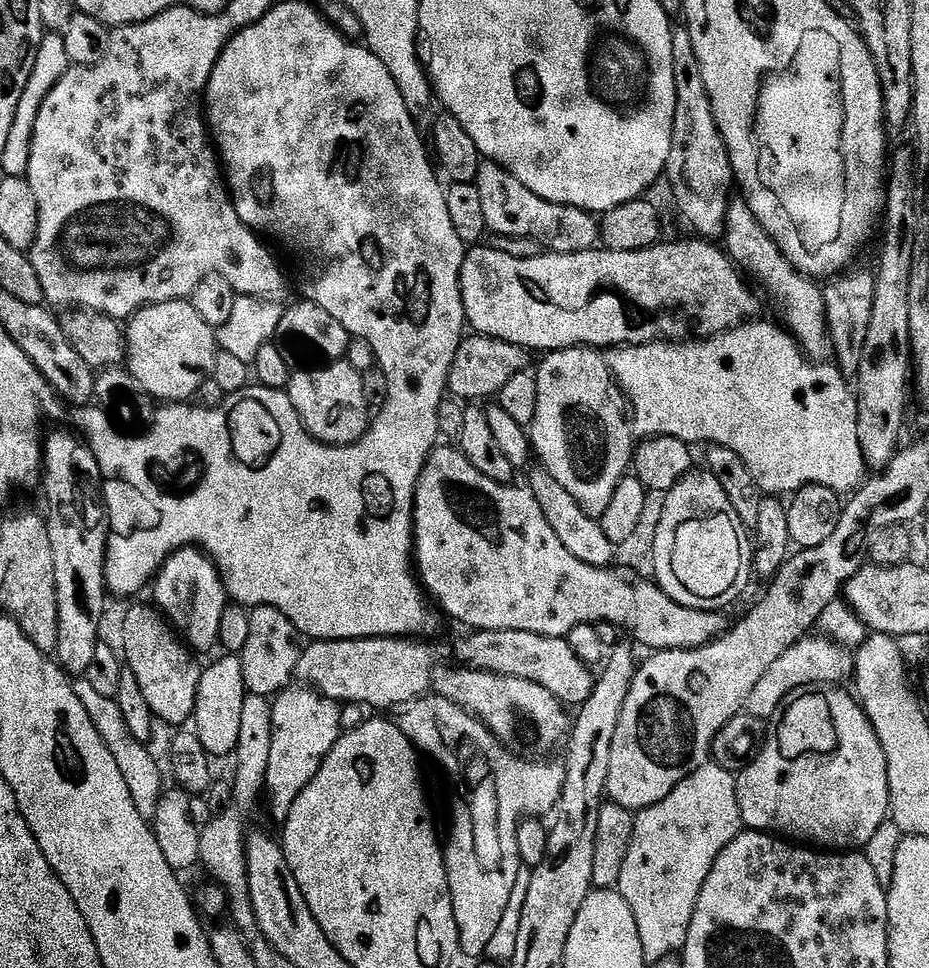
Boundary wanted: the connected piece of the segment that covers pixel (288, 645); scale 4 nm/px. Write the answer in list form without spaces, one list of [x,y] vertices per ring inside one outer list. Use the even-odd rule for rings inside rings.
[[[252,608],[250,614],[252,617],[248,620],[248,637],[244,640],[244,652],[239,653],[244,686],[251,695],[253,692],[256,696],[272,698],[293,679],[296,660],[301,654],[301,649],[296,648],[298,636],[292,623],[281,616],[278,610]]]

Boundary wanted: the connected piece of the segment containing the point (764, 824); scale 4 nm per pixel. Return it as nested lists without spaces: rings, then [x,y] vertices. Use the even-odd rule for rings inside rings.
[[[809,686],[791,696],[784,701],[780,706],[779,712],[775,716],[771,717],[770,723],[766,728],[766,735],[764,738],[764,745],[762,750],[758,754],[758,758],[754,758],[754,762],[750,762],[750,766],[746,766],[741,772],[736,776],[736,797],[738,798],[738,806],[740,807],[740,818],[745,829],[751,830],[753,832],[767,832],[769,834],[775,834],[777,837],[783,838],[788,842],[795,842],[800,846],[815,846],[820,850],[831,850],[836,854],[852,854],[857,850],[864,850],[864,847],[871,842],[876,836],[876,831],[883,826],[884,820],[889,819],[890,813],[888,811],[888,775],[886,774],[886,754],[882,750],[882,746],[878,742],[878,734],[874,729],[872,729],[872,723],[868,720],[868,716],[864,713],[863,708],[860,707],[855,695],[851,691],[840,692],[844,690],[825,690],[820,686]]]

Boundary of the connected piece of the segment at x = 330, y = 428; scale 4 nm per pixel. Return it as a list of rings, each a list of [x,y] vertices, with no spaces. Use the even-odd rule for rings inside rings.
[[[332,362],[313,372],[293,371],[286,389],[294,410],[300,415],[304,429],[329,446],[355,444],[368,431],[370,409],[363,394],[362,374],[347,362]],[[369,415],[369,416],[368,416]]]

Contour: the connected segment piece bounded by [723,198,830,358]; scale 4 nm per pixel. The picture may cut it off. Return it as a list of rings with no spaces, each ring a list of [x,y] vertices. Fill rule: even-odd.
[[[733,199],[728,206],[728,217],[724,223],[723,239],[728,240],[726,251],[741,269],[756,275],[755,283],[764,284],[766,291],[772,295],[774,303],[784,315],[783,327],[793,340],[812,358],[820,358],[824,351],[829,351],[828,315],[824,305],[824,288],[813,277],[804,276],[785,258],[776,247],[774,238],[754,218],[750,206],[743,199]]]

